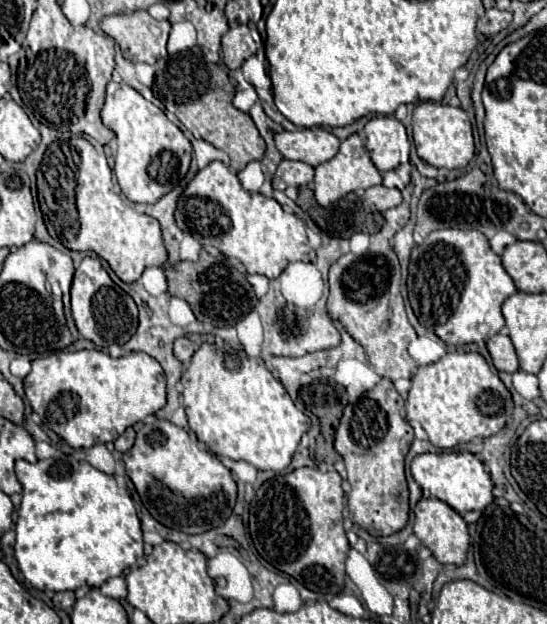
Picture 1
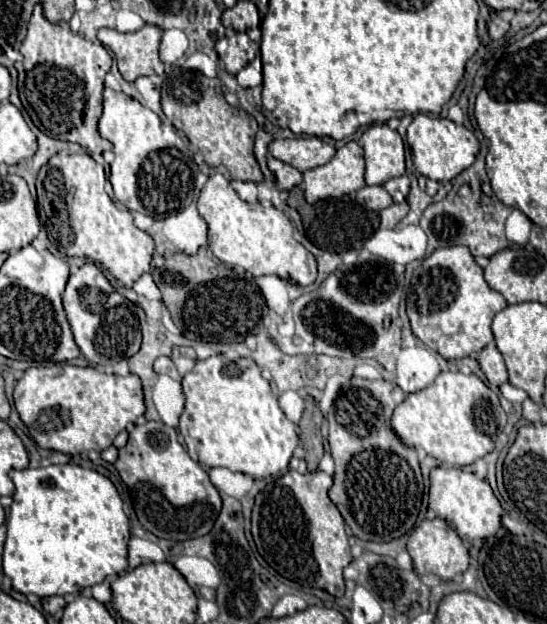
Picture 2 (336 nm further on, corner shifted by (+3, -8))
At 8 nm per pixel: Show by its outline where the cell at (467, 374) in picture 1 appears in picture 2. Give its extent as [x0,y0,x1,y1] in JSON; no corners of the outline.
[392,372,498,466]

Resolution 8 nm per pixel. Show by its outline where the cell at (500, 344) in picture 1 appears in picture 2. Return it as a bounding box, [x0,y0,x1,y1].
[480,342,508,386]

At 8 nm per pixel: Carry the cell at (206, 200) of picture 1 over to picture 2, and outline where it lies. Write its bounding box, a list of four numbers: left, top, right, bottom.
[198,172,316,286]

